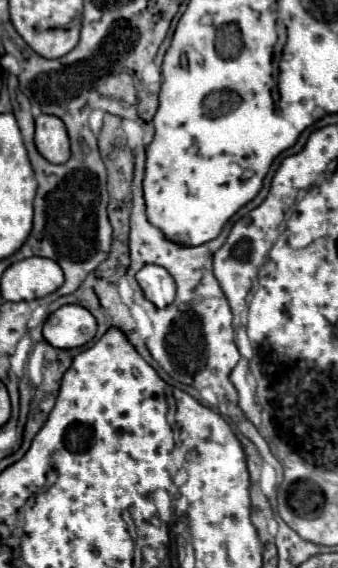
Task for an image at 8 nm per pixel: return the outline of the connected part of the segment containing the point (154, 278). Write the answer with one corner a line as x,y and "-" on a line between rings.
145,265
137,273
137,283
141,285
145,297
157,307
167,307
175,299
175,281
167,269
159,265

